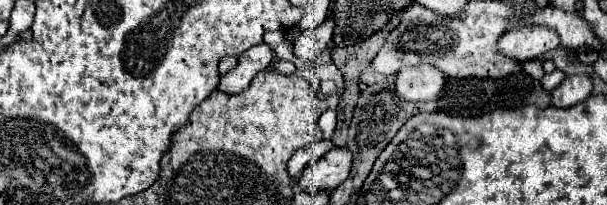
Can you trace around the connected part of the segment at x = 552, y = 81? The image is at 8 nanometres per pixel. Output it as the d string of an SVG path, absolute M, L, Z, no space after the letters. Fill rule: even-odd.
M552 71L552 73L546 73L544 77L542 77L542 87L546 87L546 91L552 91L552 89L556 89L560 83L562 83L562 79L564 79L566 75L562 73L562 71Z

